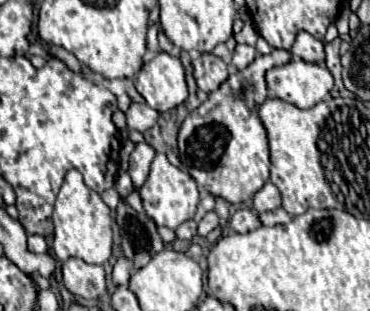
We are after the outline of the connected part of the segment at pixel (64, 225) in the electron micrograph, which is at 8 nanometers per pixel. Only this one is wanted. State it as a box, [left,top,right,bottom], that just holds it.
[52,169,112,265]

